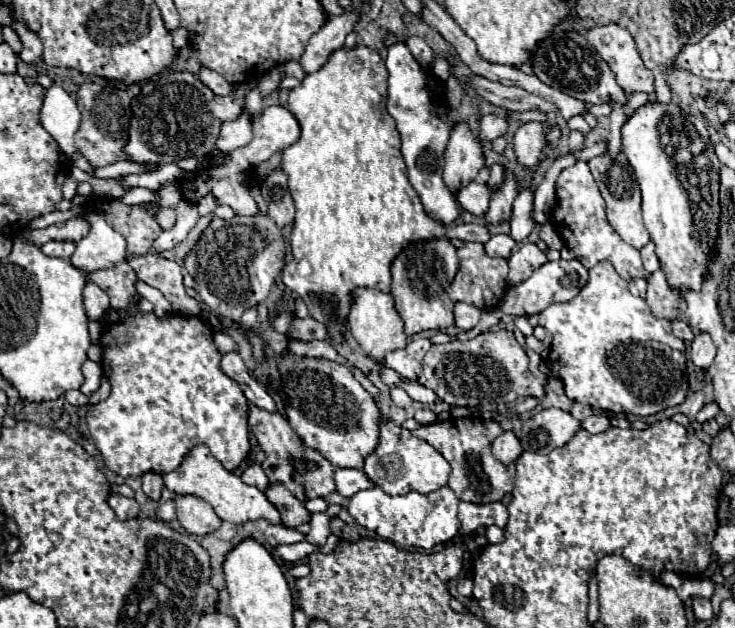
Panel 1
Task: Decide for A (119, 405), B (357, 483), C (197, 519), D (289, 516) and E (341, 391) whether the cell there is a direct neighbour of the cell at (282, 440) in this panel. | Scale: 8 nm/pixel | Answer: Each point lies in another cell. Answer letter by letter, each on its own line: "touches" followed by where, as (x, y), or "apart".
A: touches (246, 422)
B: touches (333, 479)
C: apart
D: touches (288, 490)
E: touches (303, 443)

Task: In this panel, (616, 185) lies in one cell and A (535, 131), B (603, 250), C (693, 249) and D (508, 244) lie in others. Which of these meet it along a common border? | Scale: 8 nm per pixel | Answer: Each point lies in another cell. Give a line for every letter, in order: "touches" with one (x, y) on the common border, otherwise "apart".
A: apart
B: touches (605, 210)
C: touches (640, 192)
D: apart

